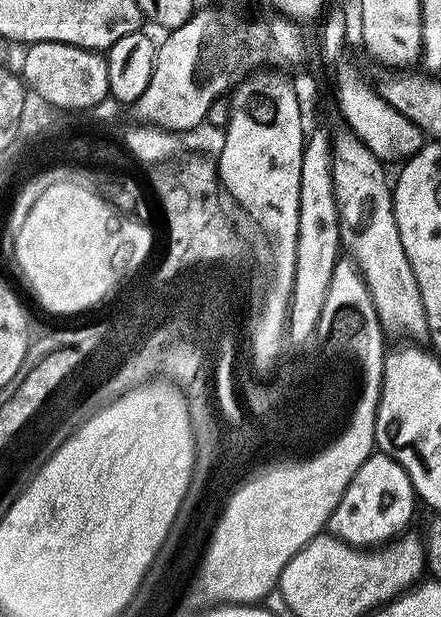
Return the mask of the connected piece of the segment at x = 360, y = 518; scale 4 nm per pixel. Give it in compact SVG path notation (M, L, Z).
M375 451L362 464L360 471L356 471L356 475L352 475L352 483L348 483L340 503L336 503L336 507L332 511L328 529L333 536L348 546L381 547L403 536L409 530L406 528L409 527L410 520L414 517L414 505L416 506L416 494L408 479L408 471L404 471L404 467L400 467L400 463L396 463L396 459L392 459L388 454Z

